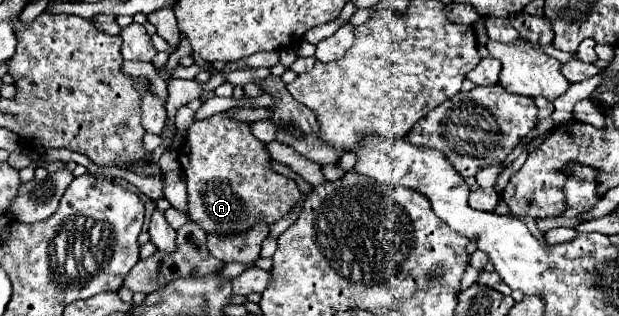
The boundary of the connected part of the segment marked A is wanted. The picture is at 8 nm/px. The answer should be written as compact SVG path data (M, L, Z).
M230 112L190 124L180 148L180 164L188 184L188 216L214 234L240 234L260 222L274 224L302 194L292 178L272 168L270 152L252 134L250 122L240 122Z

